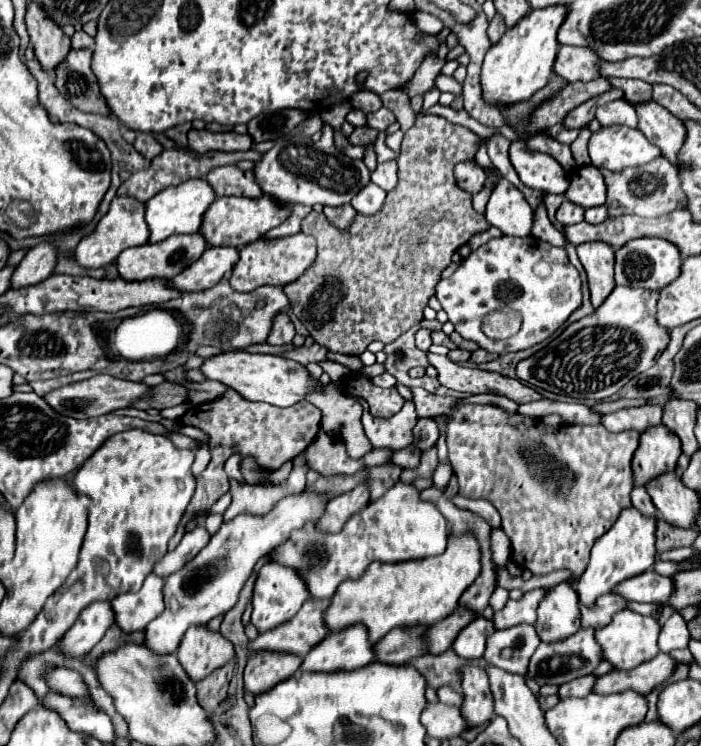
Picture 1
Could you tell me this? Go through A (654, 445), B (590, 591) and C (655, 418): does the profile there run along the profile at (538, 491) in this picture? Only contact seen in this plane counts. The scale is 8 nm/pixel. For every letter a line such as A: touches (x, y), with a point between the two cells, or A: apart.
A: touches (631, 459)
B: touches (601, 536)
C: touches (619, 431)

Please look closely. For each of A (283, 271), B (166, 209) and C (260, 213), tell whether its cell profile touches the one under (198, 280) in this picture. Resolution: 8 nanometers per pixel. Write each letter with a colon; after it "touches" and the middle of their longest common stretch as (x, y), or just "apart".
A: touches (235, 263)
B: apart
C: touches (224, 246)

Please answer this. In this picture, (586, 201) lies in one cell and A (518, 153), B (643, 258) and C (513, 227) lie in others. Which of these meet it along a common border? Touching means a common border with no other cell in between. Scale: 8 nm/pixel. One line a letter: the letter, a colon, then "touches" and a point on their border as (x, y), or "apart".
A: touches (568, 184)
B: apart
C: apart

